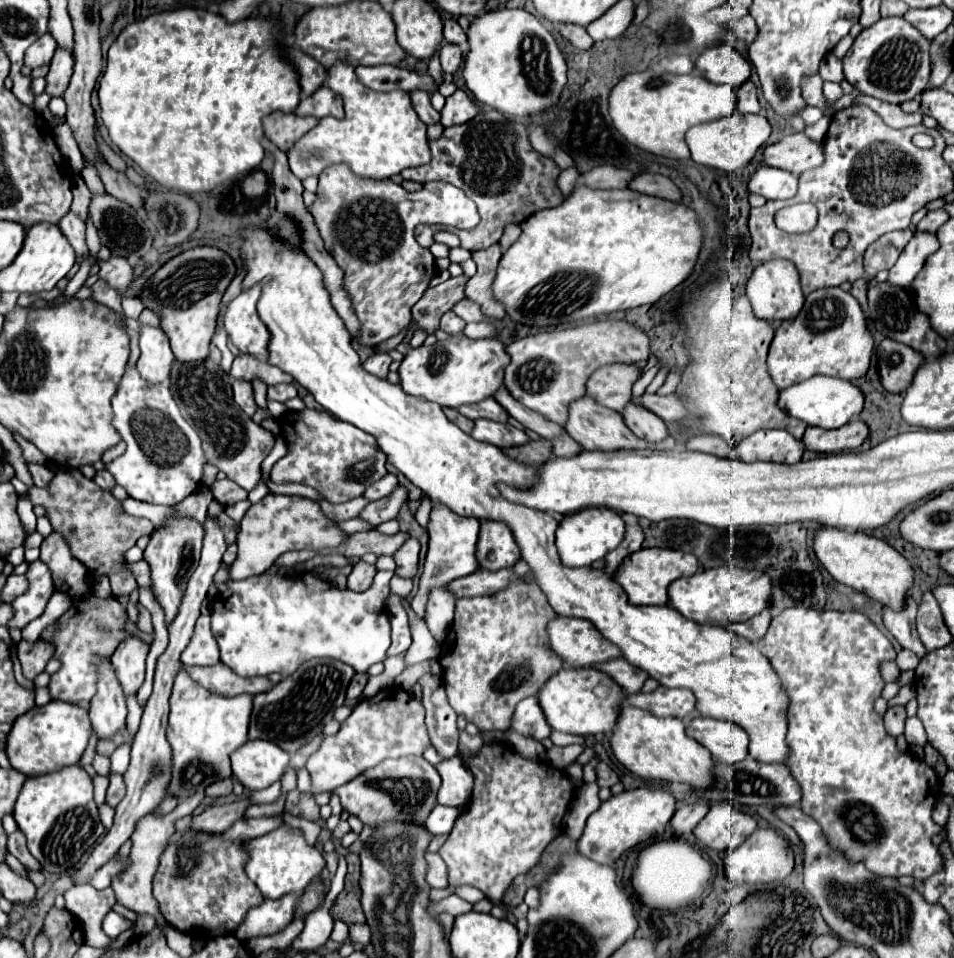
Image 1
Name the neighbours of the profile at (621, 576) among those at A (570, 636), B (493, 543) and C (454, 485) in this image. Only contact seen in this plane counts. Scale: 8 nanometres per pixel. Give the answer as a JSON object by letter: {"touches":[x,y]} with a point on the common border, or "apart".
{"A":"apart","B":"apart","C":{"touches":[627,596]}}

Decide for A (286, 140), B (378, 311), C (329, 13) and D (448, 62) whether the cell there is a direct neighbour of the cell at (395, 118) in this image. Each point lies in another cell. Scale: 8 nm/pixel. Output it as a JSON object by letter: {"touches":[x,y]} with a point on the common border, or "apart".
{"A":{"touches":[303,135]},"B":{"touches":[352,171]},"C":{"touches":[342,62]},"D":"apart"}

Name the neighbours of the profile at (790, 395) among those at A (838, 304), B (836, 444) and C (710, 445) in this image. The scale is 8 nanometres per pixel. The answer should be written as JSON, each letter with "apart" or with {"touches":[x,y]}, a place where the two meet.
{"A":{"touches":[817,374]},"B":{"touches":[832,428]},"C":"apart"}

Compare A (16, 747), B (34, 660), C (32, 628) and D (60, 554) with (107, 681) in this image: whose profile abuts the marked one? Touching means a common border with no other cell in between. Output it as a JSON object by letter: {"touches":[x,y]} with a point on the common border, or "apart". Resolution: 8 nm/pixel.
{"A":{"touches":[89,718]},"B":"apart","C":"apart","D":{"touches":[99,676]}}

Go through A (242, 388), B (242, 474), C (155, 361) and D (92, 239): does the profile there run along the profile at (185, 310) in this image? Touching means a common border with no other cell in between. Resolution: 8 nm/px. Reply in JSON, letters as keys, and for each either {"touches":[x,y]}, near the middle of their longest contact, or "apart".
{"A":"apart","B":{"touches":[189,361]},"C":{"touches":[169,341]},"D":"apart"}

